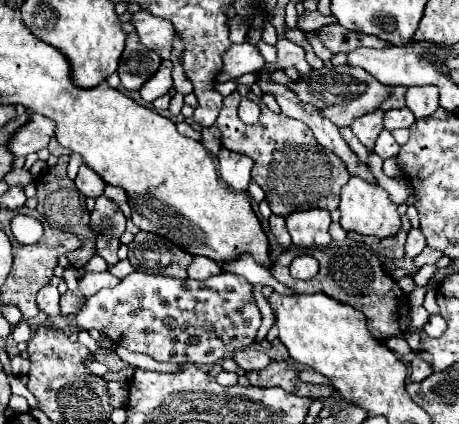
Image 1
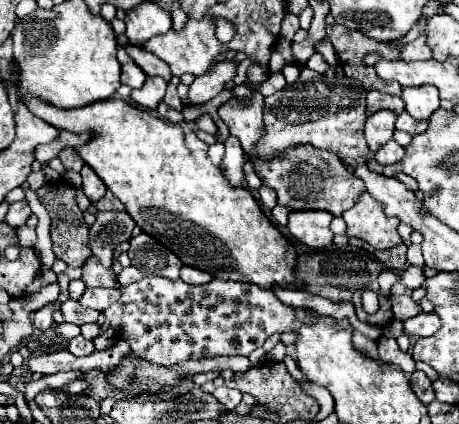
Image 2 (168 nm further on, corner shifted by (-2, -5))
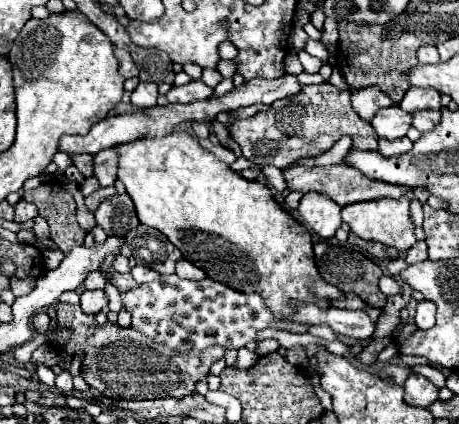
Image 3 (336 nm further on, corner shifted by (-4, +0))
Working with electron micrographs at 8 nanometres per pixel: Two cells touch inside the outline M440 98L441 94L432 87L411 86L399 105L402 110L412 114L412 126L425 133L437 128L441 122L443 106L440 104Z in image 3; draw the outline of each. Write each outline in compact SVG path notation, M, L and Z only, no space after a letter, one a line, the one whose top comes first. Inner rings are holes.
M411 86L399 105L402 110L410 114L421 112L421 110L441 111L443 106L440 104L440 98L441 94L432 87L419 88L418 86Z
M421 110L421 112L412 113L412 126L421 133L430 132L437 128L441 122L441 111Z

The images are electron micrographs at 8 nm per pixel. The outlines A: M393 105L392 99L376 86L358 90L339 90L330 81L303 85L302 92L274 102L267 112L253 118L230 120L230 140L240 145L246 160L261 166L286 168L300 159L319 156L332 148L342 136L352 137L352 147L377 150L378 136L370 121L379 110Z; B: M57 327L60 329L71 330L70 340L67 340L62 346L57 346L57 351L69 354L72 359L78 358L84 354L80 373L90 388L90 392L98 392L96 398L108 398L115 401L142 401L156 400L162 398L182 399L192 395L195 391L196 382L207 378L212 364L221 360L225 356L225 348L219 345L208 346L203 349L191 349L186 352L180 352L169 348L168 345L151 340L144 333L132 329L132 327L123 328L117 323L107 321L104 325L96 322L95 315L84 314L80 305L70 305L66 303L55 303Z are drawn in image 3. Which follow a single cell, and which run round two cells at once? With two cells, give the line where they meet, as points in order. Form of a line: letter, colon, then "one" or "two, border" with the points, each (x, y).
A: two, border (350, 90), (351, 108), (362, 119), (369, 122)
B: one

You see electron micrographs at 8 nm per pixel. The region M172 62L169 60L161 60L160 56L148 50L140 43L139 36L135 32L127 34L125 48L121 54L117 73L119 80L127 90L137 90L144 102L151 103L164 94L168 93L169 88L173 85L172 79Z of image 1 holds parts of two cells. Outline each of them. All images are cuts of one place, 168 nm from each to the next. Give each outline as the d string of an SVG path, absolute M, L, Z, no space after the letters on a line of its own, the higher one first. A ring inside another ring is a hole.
M136 31L127 34L125 48L117 68L122 86L130 91L138 91L158 71L160 63L160 56L140 43Z
M162 60L158 71L138 90L144 102L151 103L164 94L168 93L169 88L173 85L172 79L172 62L169 60Z

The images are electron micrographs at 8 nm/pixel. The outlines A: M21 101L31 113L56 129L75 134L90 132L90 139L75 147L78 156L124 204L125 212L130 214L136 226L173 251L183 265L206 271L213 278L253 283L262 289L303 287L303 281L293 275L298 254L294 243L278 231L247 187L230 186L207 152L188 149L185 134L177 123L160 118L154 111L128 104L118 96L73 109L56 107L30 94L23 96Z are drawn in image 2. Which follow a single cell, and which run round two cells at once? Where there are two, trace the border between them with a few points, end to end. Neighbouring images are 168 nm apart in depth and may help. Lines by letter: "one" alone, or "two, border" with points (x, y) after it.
A: one

